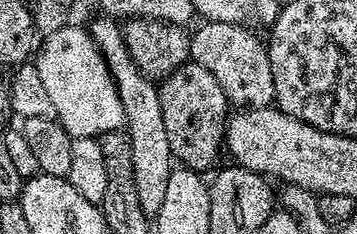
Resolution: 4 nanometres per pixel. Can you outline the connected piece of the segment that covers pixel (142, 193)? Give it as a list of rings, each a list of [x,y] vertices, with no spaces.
[[[98,17],[92,20],[91,26],[89,25],[89,33],[109,68],[112,80],[115,81],[117,96],[121,98],[125,133],[131,142],[134,193],[140,200],[141,212],[147,216],[154,216],[161,208],[161,203],[165,201],[165,187],[169,184],[169,176],[173,169],[169,136],[165,133],[165,120],[161,116],[159,87],[139,71],[137,64],[133,64],[129,48],[123,39],[122,25],[116,19]]]

